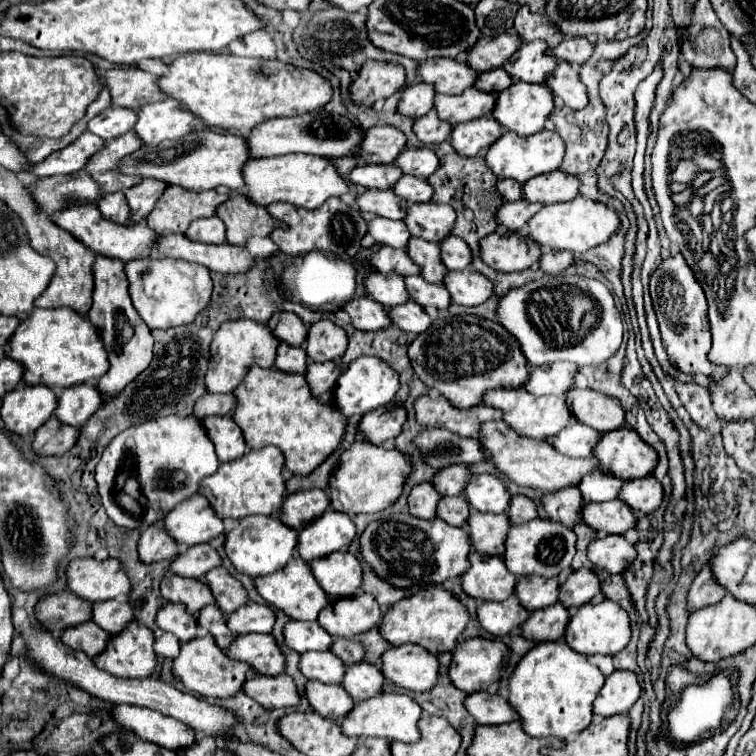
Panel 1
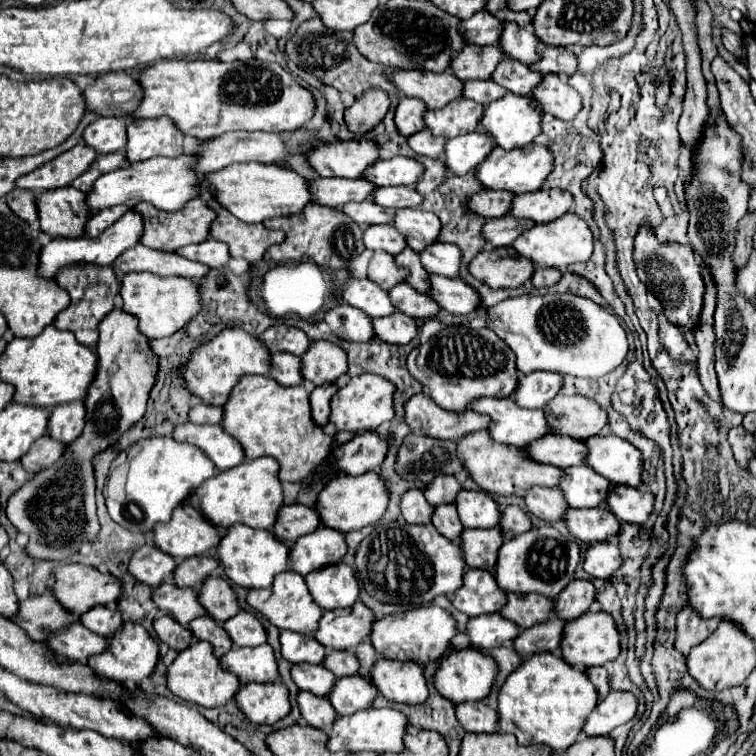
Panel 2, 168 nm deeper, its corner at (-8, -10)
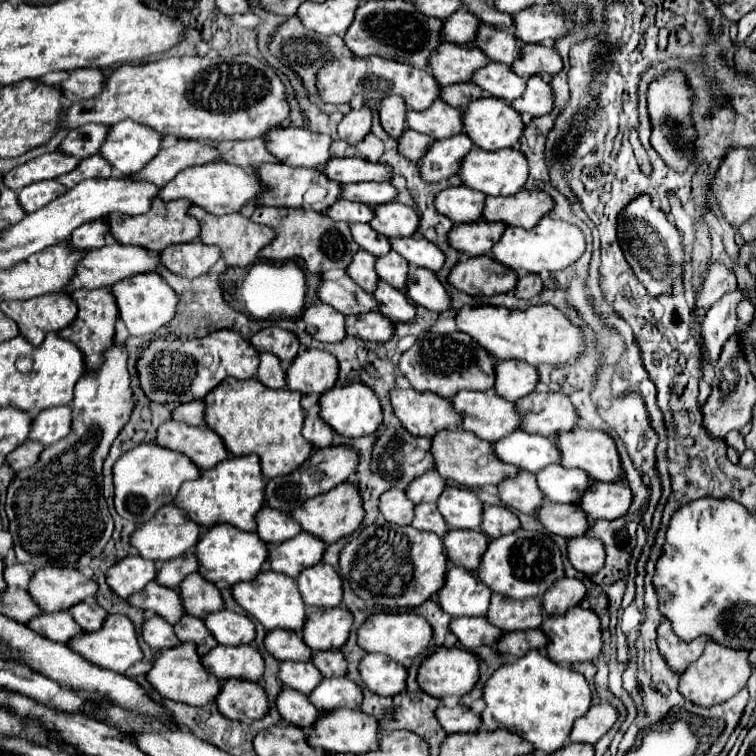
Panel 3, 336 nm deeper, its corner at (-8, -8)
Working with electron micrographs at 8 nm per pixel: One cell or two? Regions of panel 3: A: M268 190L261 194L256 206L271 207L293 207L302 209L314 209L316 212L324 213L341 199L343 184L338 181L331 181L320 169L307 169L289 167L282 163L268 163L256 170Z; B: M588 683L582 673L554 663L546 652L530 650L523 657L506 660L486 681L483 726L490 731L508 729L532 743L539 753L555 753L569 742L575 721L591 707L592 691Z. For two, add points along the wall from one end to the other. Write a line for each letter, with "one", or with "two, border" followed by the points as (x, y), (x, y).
A: one
B: one

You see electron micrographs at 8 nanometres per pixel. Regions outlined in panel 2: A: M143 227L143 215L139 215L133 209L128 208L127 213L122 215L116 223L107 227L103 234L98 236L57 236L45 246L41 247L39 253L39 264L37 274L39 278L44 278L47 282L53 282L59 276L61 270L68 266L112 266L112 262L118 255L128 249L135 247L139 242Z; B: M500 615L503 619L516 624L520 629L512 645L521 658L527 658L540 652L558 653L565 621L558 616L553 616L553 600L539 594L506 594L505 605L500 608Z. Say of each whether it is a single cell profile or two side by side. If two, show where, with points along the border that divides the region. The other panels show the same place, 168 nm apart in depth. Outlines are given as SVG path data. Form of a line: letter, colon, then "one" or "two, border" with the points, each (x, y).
A: one
B: two, border (552, 616), (535, 625), (520, 629)

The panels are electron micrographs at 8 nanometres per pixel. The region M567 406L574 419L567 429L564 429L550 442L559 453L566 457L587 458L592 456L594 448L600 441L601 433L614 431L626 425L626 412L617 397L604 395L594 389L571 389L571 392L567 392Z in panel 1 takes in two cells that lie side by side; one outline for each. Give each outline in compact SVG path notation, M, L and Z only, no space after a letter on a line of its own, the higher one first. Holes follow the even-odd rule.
M571 389L567 392L567 406L575 420L600 434L626 425L626 412L617 397L594 389Z
M573 419L567 429L551 440L559 453L571 458L587 458L592 456L594 448L600 441L600 433Z

